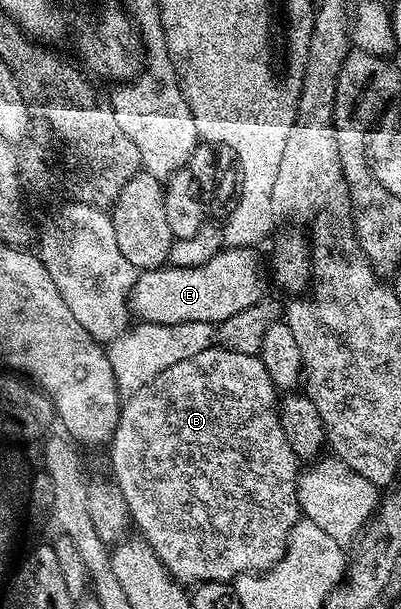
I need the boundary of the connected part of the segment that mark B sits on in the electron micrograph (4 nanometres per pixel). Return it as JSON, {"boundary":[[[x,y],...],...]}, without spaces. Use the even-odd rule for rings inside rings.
{"boundary":[[[212,345],[199,355],[173,365],[138,395],[140,395],[139,398],[133,400],[127,407],[125,405],[120,412],[115,438],[109,447],[112,471],[110,474],[128,498],[134,522],[138,528],[140,525],[143,529],[142,536],[161,557],[171,576],[184,585],[230,584],[241,575],[262,573],[277,566],[287,552],[291,531],[299,524],[301,518],[299,507],[301,466],[299,467],[300,460],[292,449],[281,423],[278,412],[279,390],[273,385],[263,360],[258,355],[235,352],[222,345]]]}

